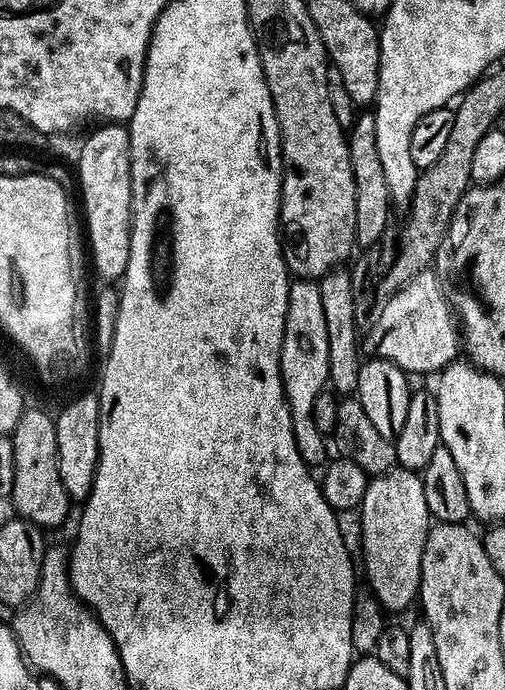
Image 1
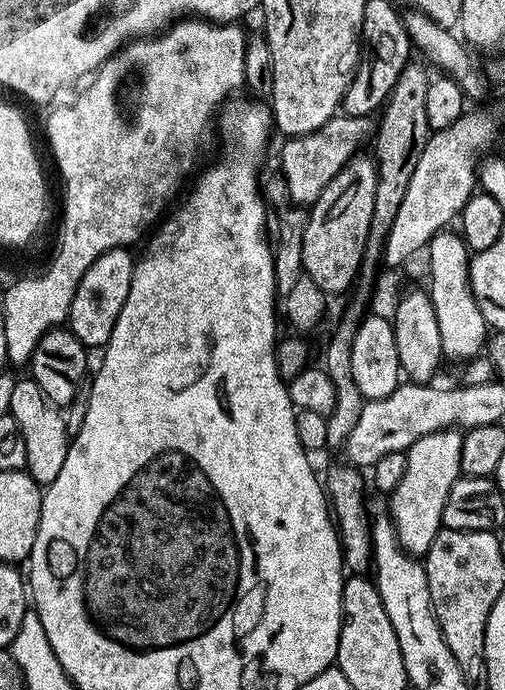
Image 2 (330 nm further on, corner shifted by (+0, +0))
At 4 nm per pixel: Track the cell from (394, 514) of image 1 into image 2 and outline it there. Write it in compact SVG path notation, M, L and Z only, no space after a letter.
M456 428L438 430L418 438L414 446L406 453L406 474L402 482L391 492L387 511L392 518L392 525L400 539L400 545L410 556L423 558L428 555L434 538L442 527L442 510L450 494L450 486L461 479L460 463L462 462L462 440L464 432Z

